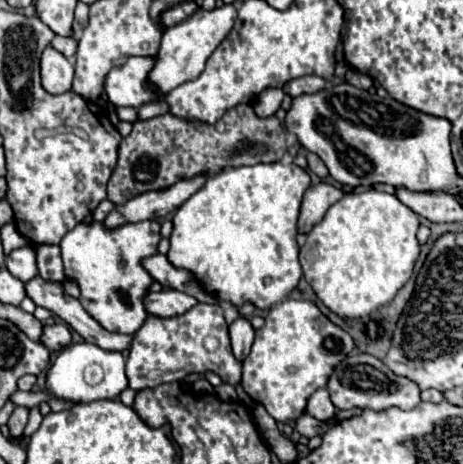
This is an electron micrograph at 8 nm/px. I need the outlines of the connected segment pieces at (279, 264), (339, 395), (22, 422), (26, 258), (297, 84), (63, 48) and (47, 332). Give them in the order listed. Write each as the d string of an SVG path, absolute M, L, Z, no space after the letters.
M278 161L274 165L252 165L214 173L214 177L208 177L208 183L184 205L180 205L174 215L174 231L170 235L168 251L170 263L174 267L192 271L206 291L216 293L220 301L234 303L236 307L250 301L258 309L270 309L288 297L302 277L298 263L296 221L302 197L308 187L310 175L294 163L284 165Z
M368 353L352 355L344 359L332 373L328 383L330 399L336 409L372 409L372 411L384 411L390 407L400 409L412 409L420 403L420 389L414 381L408 377L394 375L386 363L378 361L376 357L370 357Z
M16 407L14 413L8 419L8 429L10 429L10 437L18 437L24 433L24 427L28 423L28 407Z
M22 247L18 251L12 251L6 259L6 269L20 279L22 283L34 279L38 275L38 267L36 267L36 253L30 247Z
M306 75L306 77L294 79L288 85L284 85L284 91L292 97L298 97L302 93L318 93L318 89L324 89L324 85L326 85L326 81L322 77Z
M56 35L52 39L52 47L56 51L60 51L64 57L72 59L74 53L76 53L76 47L78 47L78 39L76 37L62 37L62 35Z
M44 323L40 343L46 345L50 351L58 353L58 351L62 351L66 345L70 345L70 341L72 341L72 335L70 335L70 329L68 329L66 325L60 325L60 323L46 325L46 323Z

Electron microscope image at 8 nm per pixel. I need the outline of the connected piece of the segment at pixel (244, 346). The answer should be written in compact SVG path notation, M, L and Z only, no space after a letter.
M238 317L230 325L230 341L232 341L232 351L238 361L244 361L248 357L252 341L254 341L254 327L246 317Z

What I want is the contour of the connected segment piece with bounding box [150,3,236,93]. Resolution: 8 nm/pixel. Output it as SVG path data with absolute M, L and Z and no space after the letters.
M224 3L222 7L214 7L212 11L198 7L182 23L166 27L162 33L160 51L156 55L158 61L156 61L154 69L150 71L150 81L156 85L156 89L160 93L168 93L170 89L182 85L184 81L196 79L204 71L208 57L222 43L222 39L230 33L234 21L236 21L236 3L230 3L230 5Z

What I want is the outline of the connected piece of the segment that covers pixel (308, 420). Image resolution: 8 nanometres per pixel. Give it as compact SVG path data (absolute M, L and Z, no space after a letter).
M304 413L304 415L296 421L296 431L298 431L300 435L308 437L308 439L310 439L310 437L316 437L316 435L324 435L328 427L330 427L330 425L328 425L326 421L318 421L318 419L310 417L308 413Z

